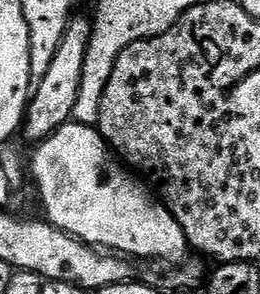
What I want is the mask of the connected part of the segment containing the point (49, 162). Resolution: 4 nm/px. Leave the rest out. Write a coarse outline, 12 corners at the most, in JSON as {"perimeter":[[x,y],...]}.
{"perimeter":[[65,124],[30,172],[55,228],[126,258],[187,259],[161,199],[97,127]]}

